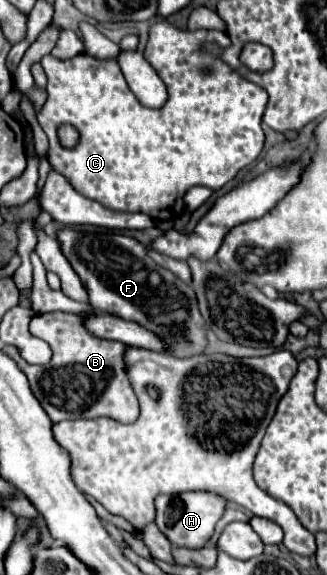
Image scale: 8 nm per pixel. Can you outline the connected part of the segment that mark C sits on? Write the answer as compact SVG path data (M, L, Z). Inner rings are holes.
M157 21L151 25L149 29L149 41L147 41L147 47L145 47L145 57L149 57L149 63L151 67L159 73L159 77L165 81L167 85L167 91L169 91L169 99L167 103L161 107L161 109L149 109L149 107L143 107L137 97L133 95L131 90L117 65L117 61L113 59L97 59L97 57L91 57L87 53L79 53L77 57L73 59L57 59L53 55L47 55L45 59L41 59L41 65L45 69L45 75L47 75L47 101L45 105L41 107L41 111L37 113L37 121L39 125L43 127L43 131L47 133L49 137L49 149L47 149L47 159L49 163L53 165L53 169L57 169L63 177L69 179L69 183L73 185L73 189L77 189L77 193L101 203L103 207L111 209L111 211L125 211L125 213L131 213L131 211L137 211L137 213L147 213L151 215L155 221L165 221L165 219L173 219L181 213L183 209L183 195L189 187L193 185L207 185L211 189L219 189L223 187L229 179L233 179L241 167L249 165L251 161L255 161L263 149L263 141L265 141L265 133L261 129L261 117L265 113L265 107L267 107L267 93L257 87L255 83L249 83L245 79L241 79L239 73L235 73L231 67L227 67L223 61L215 59L215 57L209 57L207 53L201 51L201 43L203 41L215 41L217 45L221 47L227 47L229 45L229 37L225 31L215 31L215 29L197 29L197 31L189 31L189 29L179 29L177 25L169 23L169 21ZM61 125L73 125L77 131L79 131L79 143L75 147L65 147L61 145L61 139L59 139L59 127Z

